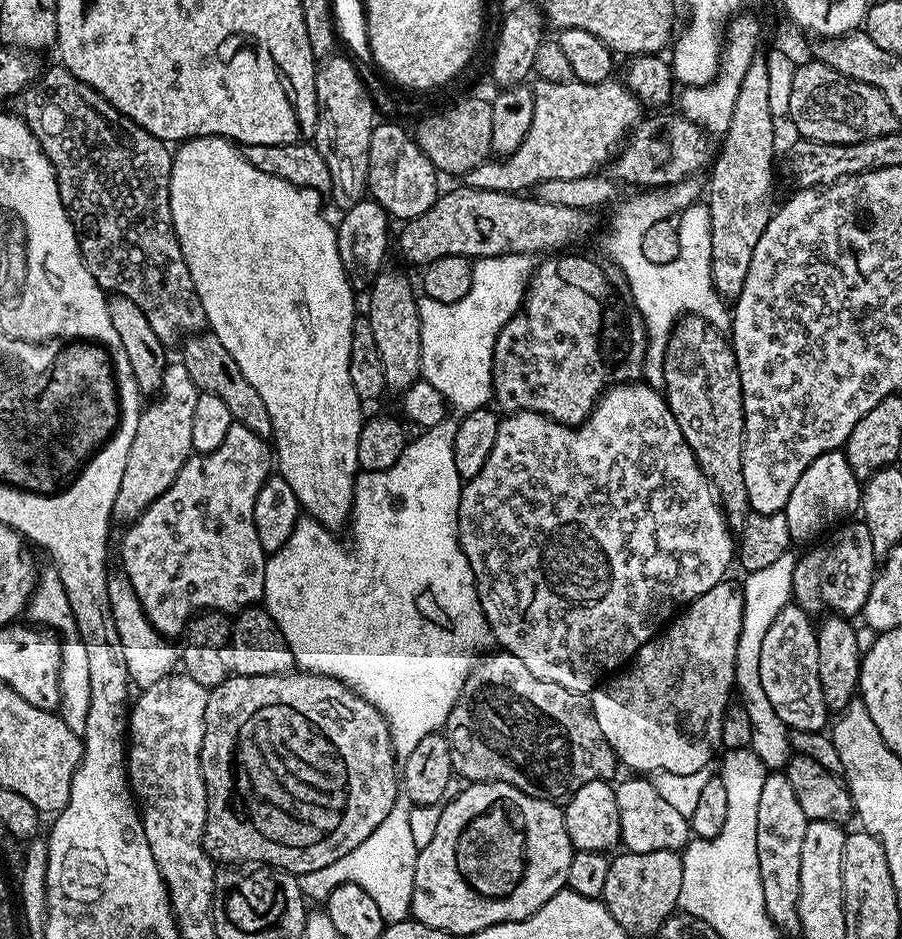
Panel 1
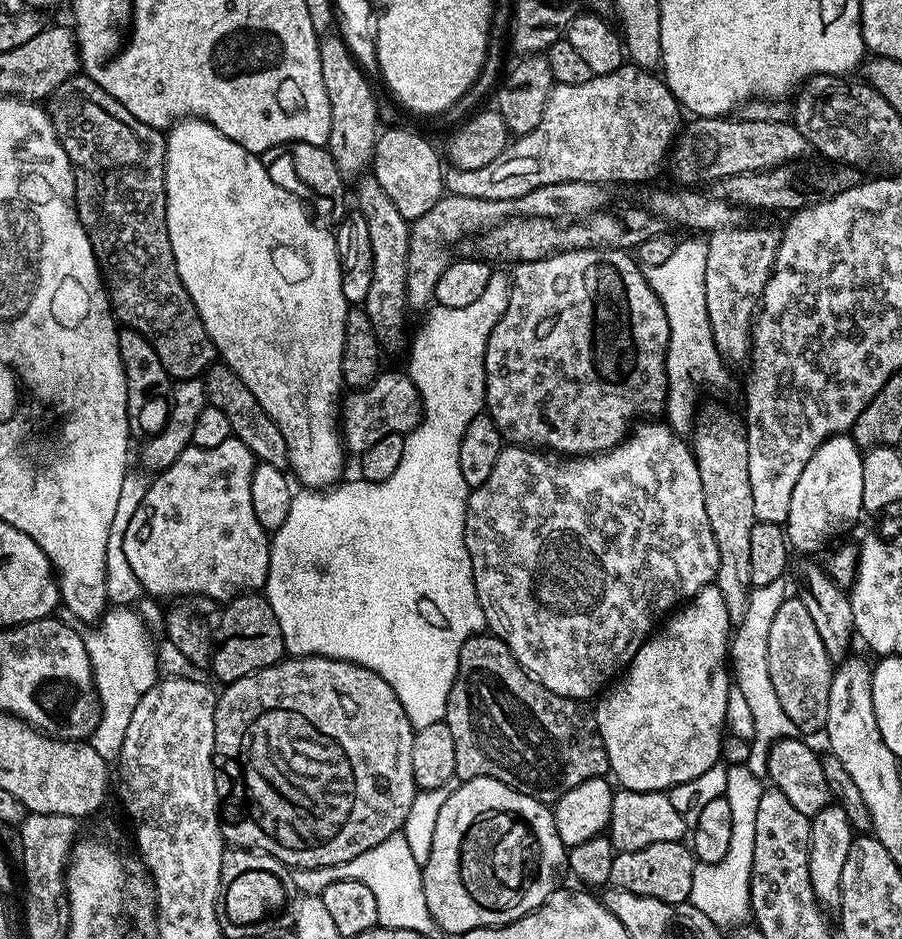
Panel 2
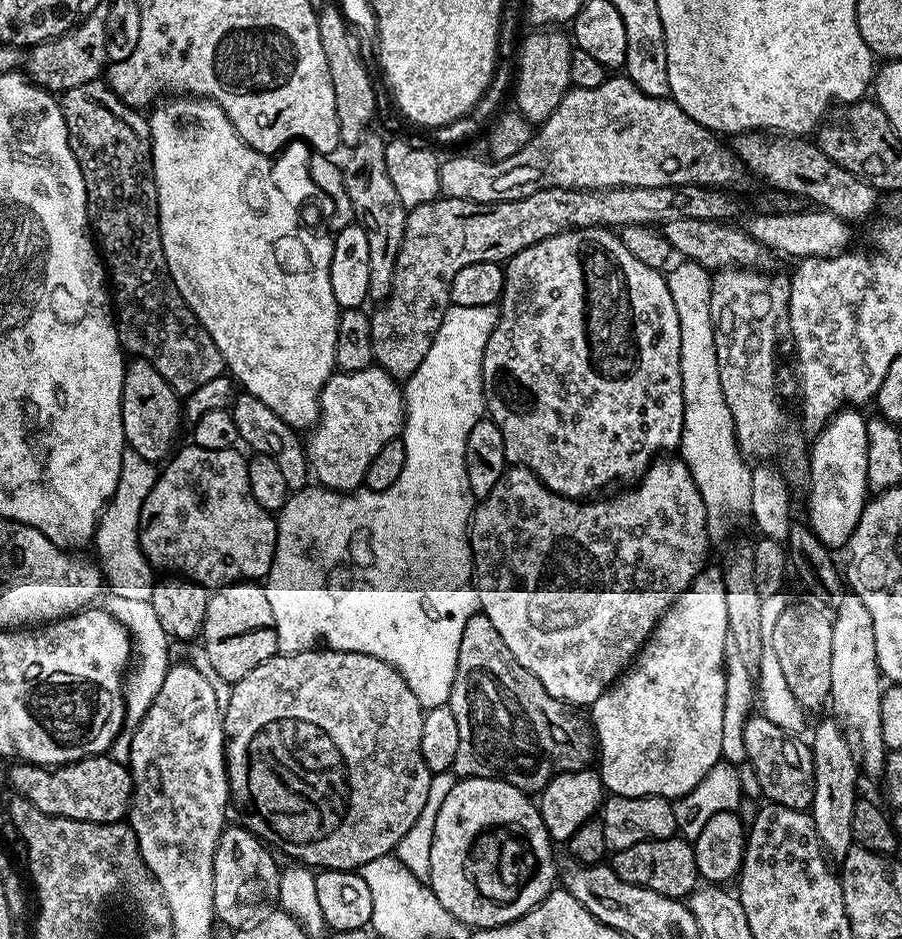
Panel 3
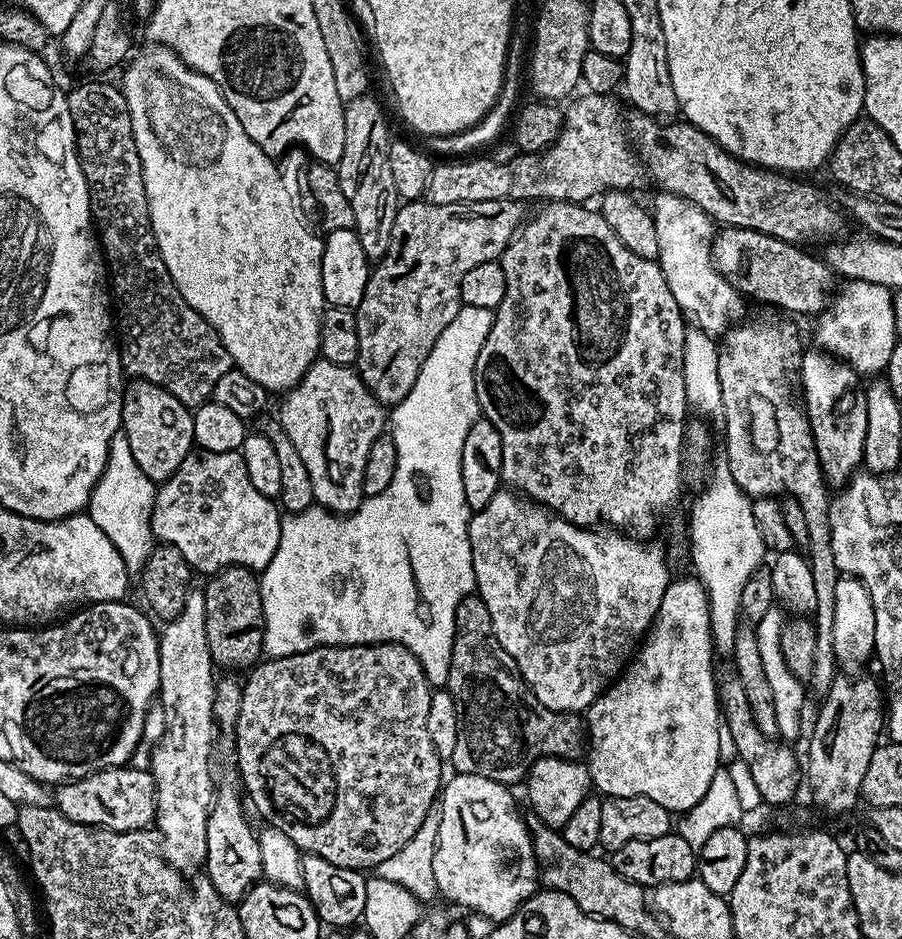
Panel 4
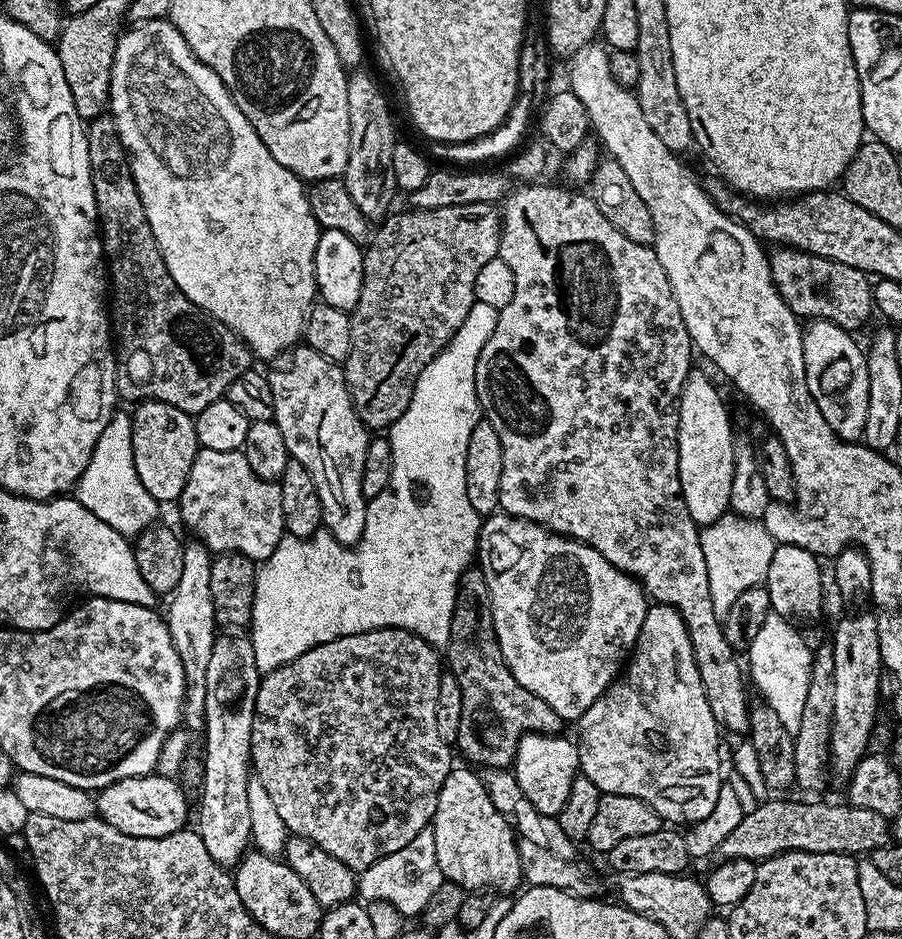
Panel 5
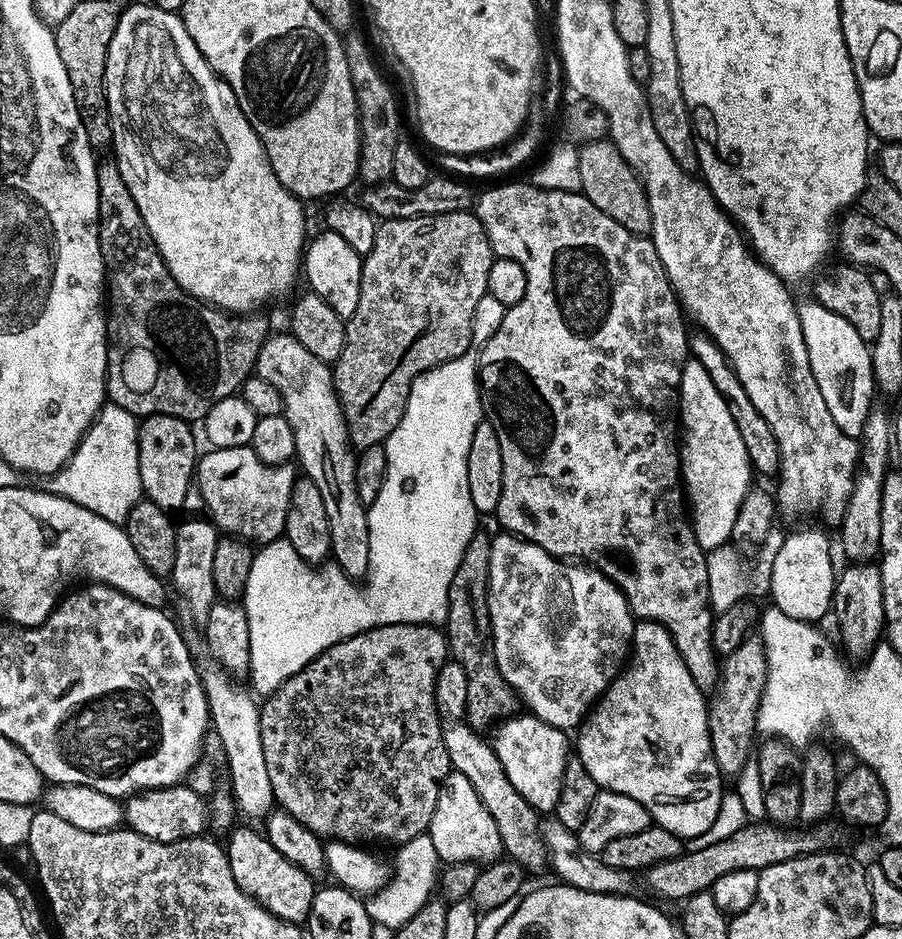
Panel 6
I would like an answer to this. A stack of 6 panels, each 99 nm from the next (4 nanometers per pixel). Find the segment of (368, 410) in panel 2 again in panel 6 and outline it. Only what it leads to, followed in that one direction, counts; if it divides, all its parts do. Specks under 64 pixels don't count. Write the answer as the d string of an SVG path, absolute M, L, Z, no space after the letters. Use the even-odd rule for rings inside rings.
M287 331L269 335L268 340L258 350L255 375L266 378L270 386L278 386L284 399L282 415L290 422L290 430L294 430L295 459L302 469L303 475L318 486L322 494L322 502L326 502L326 518L330 522L330 542L332 543L331 559L336 559L335 567L343 572L347 579L360 582L368 575L370 566L370 534L368 533L368 509L358 498L356 489L356 456L348 442L348 423L344 420L344 411L332 381L332 368L322 363L306 346L298 342Z

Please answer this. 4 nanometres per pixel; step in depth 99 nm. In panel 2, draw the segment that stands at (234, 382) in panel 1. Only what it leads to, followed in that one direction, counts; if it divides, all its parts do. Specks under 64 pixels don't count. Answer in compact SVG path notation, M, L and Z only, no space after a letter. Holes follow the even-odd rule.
M223 362L213 363L206 373L204 389L208 395L208 404L222 410L222 414L230 418L232 436L244 443L259 463L288 468L286 438L282 438L274 418L270 418L270 414L266 414L262 406L258 406L258 398L250 394L250 386L246 386L246 382L242 382L242 378L238 378L238 374L234 374L232 368Z

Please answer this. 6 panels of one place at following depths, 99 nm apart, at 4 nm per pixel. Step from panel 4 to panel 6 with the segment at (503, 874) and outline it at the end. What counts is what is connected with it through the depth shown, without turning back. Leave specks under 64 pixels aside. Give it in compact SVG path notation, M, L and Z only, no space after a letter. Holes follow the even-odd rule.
M455 770L449 771L448 777L440 785L438 802L434 806L427 834L445 865L491 862L501 855L504 846L498 826L494 826L494 818L490 818L490 810L486 810L486 806L482 806L482 798L478 798L478 790L470 786L470 778Z

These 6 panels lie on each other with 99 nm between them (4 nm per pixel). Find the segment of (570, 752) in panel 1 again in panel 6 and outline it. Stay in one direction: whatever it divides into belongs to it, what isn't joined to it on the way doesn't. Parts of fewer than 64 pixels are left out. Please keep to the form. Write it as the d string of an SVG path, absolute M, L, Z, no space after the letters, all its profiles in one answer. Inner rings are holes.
M477 534L466 546L454 578L450 578L448 595L448 619L446 635L451 659L466 670L469 681L466 710L466 723L477 730L491 729L501 718L507 718L517 711L518 697L516 691L502 678L492 645L492 623L488 613L488 575L490 574L491 539Z

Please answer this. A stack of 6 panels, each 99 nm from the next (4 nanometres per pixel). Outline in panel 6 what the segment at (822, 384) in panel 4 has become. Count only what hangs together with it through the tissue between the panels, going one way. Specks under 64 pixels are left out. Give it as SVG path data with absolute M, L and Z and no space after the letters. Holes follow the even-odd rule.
M808 298L805 304L801 303L798 308L800 314L800 325L802 326L802 334L806 340L806 348L808 349L808 357L810 358L810 370L814 370L814 378L818 382L818 390L822 390L822 402L826 402L826 410L830 410L834 422L842 429L847 436L854 436L857 438L863 437L864 423L874 406L872 401L872 392L874 393L874 381L872 379L872 350L869 341L862 338L862 334L858 334L858 330L854 330L854 326L850 326L850 322L846 322L846 318L842 318L838 314L834 314L834 310L826 310L826 306L819 304L814 298Z

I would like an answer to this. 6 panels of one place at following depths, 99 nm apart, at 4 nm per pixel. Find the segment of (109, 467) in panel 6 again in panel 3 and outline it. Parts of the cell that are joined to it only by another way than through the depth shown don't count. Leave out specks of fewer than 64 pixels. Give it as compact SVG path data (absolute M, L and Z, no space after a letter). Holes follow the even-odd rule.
M125 447L118 486L96 521L95 559L107 591L119 597L143 602L151 601L152 598L154 569L140 549L140 515L146 502L146 494L154 490L157 475L158 468L153 461L142 458L142 454L138 454L133 448Z

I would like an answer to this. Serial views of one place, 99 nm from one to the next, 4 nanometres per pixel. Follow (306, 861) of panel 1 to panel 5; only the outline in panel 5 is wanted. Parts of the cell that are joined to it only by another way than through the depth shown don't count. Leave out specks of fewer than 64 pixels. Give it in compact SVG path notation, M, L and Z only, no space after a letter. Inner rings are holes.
M370 628L366 633L334 638L334 642L316 645L297 654L293 660L288 660L286 666L278 666L263 673L252 723L250 764L262 786L270 790L270 798L274 798L274 806L278 809L282 822L286 822L291 835L310 838L314 846L322 846L322 850L326 850L326 854L334 854L338 862L354 870L363 870L394 854L423 828L431 825L440 791L454 767L453 749L449 741L438 734L438 721L434 715L434 706L438 703L438 682L442 675L440 664L442 668L441 653L430 642L418 638L418 634L408 632L405 628Z

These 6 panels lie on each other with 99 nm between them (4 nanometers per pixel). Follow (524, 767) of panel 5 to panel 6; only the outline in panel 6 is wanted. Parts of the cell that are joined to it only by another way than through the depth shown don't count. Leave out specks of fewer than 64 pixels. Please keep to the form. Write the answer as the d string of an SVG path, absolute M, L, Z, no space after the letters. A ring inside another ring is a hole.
M513 714L495 725L496 737L491 737L491 746L498 754L498 762L502 762L502 770L506 770L506 778L510 778L514 790L526 798L530 807L540 814L555 813L558 794L562 794L562 774L570 759L569 733L542 722L537 716L520 715Z

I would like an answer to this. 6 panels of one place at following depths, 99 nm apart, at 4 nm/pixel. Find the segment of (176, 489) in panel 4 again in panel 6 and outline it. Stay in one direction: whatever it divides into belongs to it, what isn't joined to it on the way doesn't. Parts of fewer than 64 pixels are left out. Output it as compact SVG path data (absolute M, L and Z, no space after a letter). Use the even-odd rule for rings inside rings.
M250 446L243 448L212 448L196 462L195 487L204 499L207 519L221 533L239 536L261 546L284 536L286 514L290 510L290 494L298 479L295 463L267 464L254 454Z

